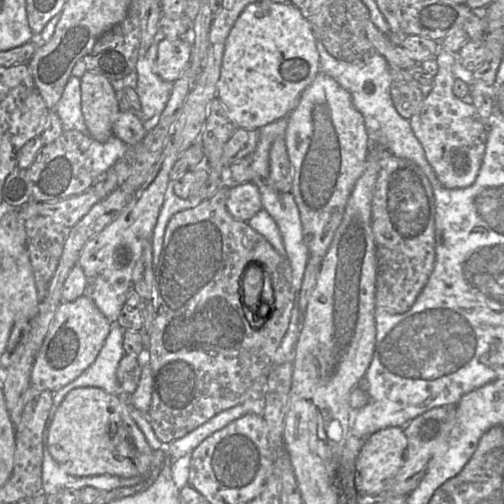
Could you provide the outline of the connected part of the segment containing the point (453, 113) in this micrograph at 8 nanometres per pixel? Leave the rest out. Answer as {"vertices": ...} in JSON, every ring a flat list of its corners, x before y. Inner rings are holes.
{"vertices":[[440,47,435,60,438,73,433,78,433,88,420,110,409,118,410,125,439,183,449,189,468,187,479,174,488,128,471,101,460,99,453,92,454,82,460,72,457,54]]}

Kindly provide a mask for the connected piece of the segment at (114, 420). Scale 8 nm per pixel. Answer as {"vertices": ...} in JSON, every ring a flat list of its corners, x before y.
{"vertices":[[96,387,70,391,57,408,47,438,50,457,71,477,115,475,144,478,149,472,153,449,130,415,127,398]]}

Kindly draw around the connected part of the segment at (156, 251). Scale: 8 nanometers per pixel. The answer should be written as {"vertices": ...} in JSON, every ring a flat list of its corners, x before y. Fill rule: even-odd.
{"vertices":[[168,188,151,239,152,262,154,264,154,267,159,261,160,253,163,246,164,234,169,220,175,214,190,208,191,202,188,199,179,198,174,194,171,188]]}

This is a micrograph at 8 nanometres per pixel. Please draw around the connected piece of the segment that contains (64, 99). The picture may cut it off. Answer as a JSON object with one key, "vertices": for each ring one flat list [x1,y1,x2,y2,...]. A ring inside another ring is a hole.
{"vertices":[[80,59,72,70,62,96,54,108,61,119,63,131,77,130,88,133,81,110,81,80,87,71,85,62]]}

